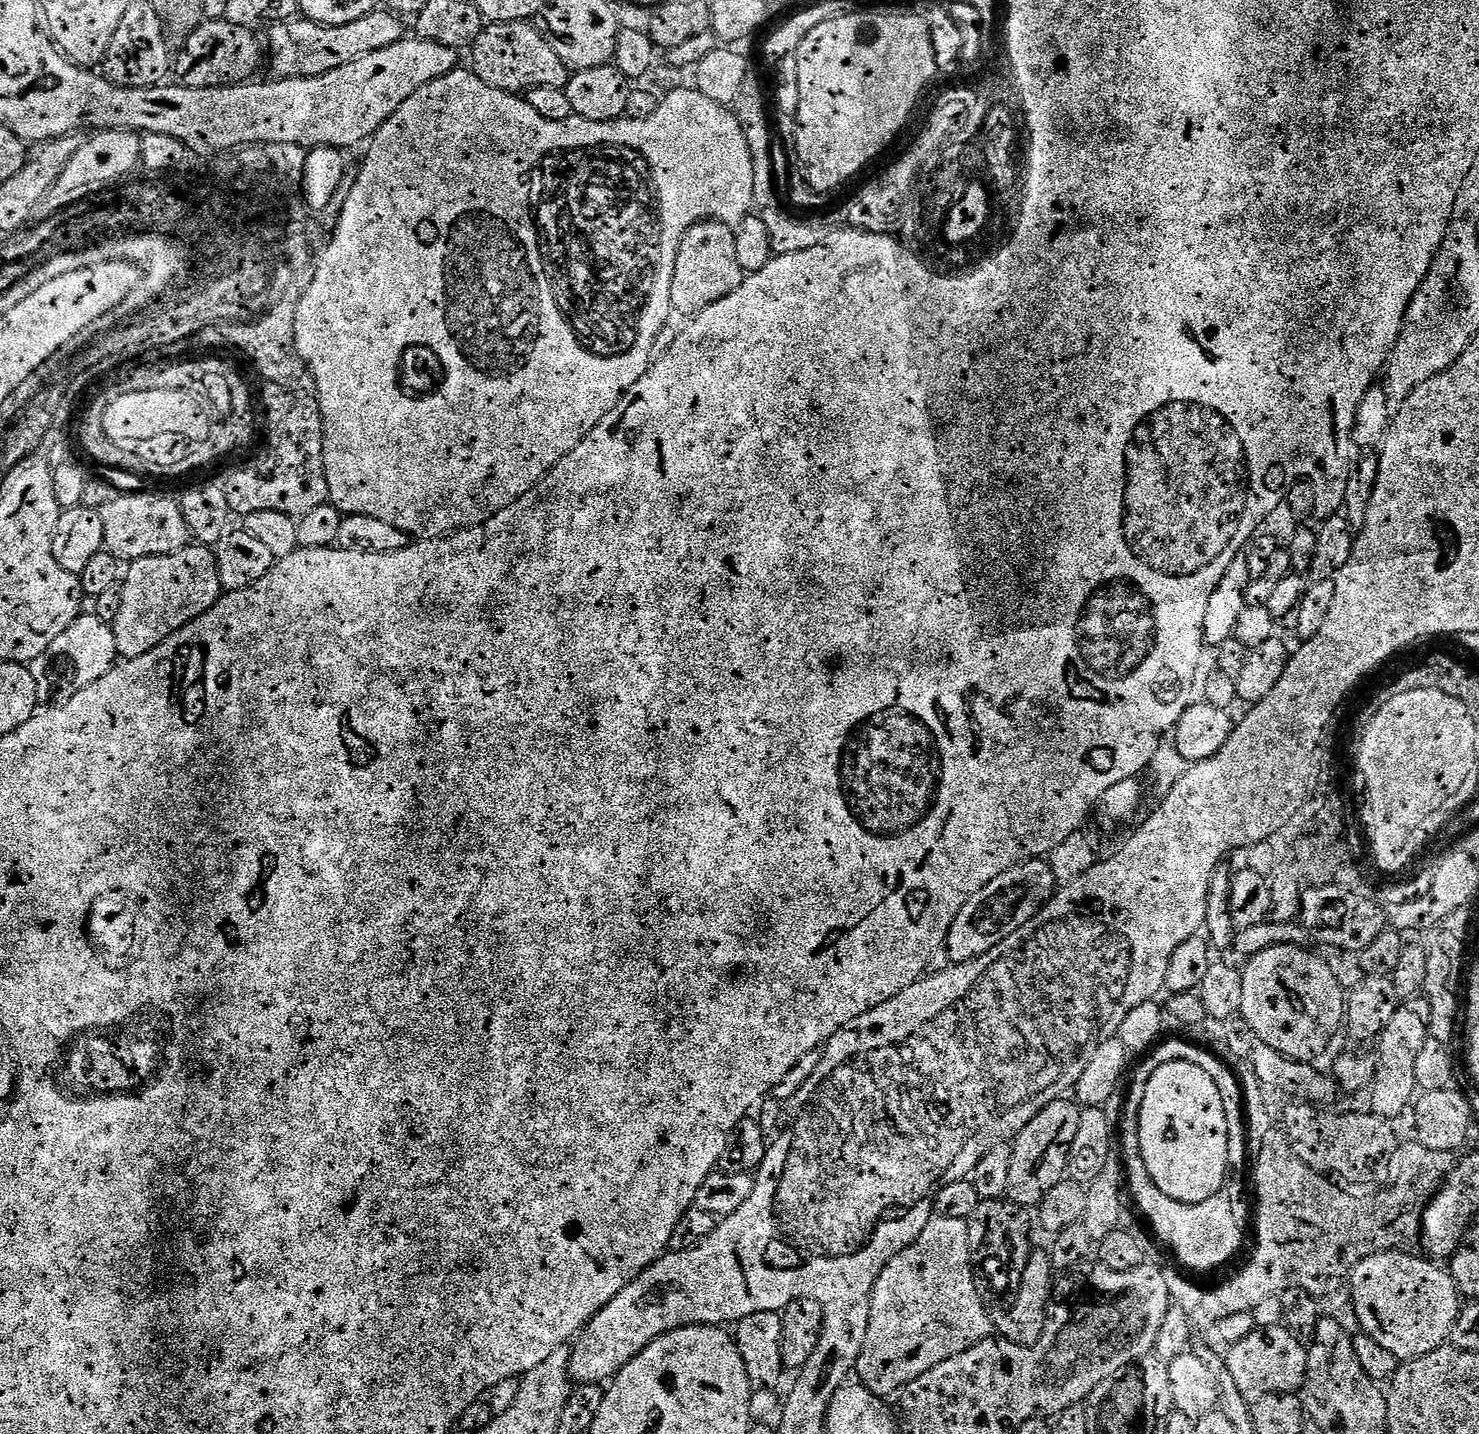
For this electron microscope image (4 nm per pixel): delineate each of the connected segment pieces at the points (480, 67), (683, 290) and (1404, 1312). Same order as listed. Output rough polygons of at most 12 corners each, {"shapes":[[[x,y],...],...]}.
{"shapes":[[[527,20],[489,23],[471,71],[513,94],[567,89],[570,69]],[[733,225],[682,238],[673,313],[694,317],[742,286]],[[1408,1250],[1350,1277],[1359,1331],[1400,1362],[1445,1347],[1451,1271]]]}

